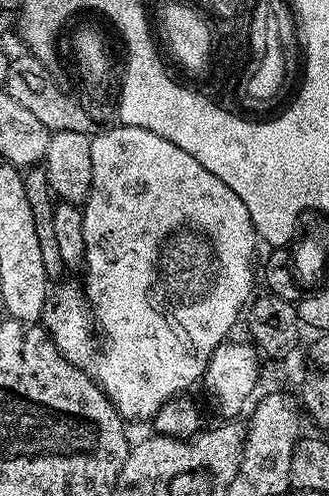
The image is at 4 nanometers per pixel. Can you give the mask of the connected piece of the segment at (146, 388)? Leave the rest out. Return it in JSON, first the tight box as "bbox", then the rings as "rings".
{"bbox":[43,124,259,422],"rings":[[[114,124],[114,129],[105,129],[98,132],[91,140],[91,187],[89,198],[84,201],[81,214],[83,215],[83,243],[85,244],[85,297],[93,308],[93,317],[101,324],[105,337],[109,340],[109,350],[105,357],[93,353],[93,329],[89,326],[89,313],[85,305],[77,297],[61,297],[57,302],[50,304],[43,314],[43,324],[49,330],[49,338],[59,347],[61,354],[72,365],[79,367],[89,374],[100,385],[109,402],[117,408],[118,413],[126,422],[148,422],[173,397],[189,391],[193,384],[200,382],[205,376],[209,359],[212,353],[230,335],[237,316],[242,316],[247,302],[250,300],[253,289],[253,248],[259,245],[259,238],[251,223],[251,215],[247,215],[247,207],[243,207],[243,199],[223,183],[223,179],[215,179],[203,163],[191,159],[183,147],[175,147],[163,135],[155,135],[155,131],[143,127]]]}

